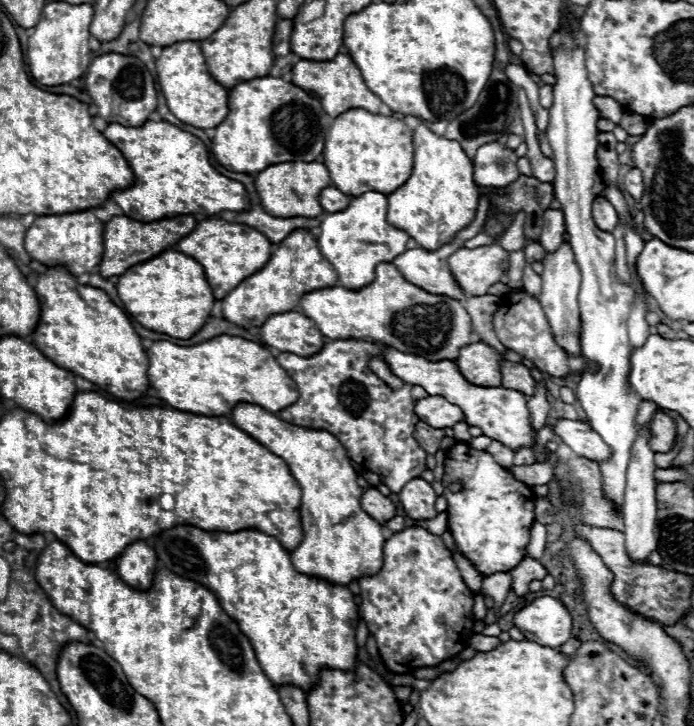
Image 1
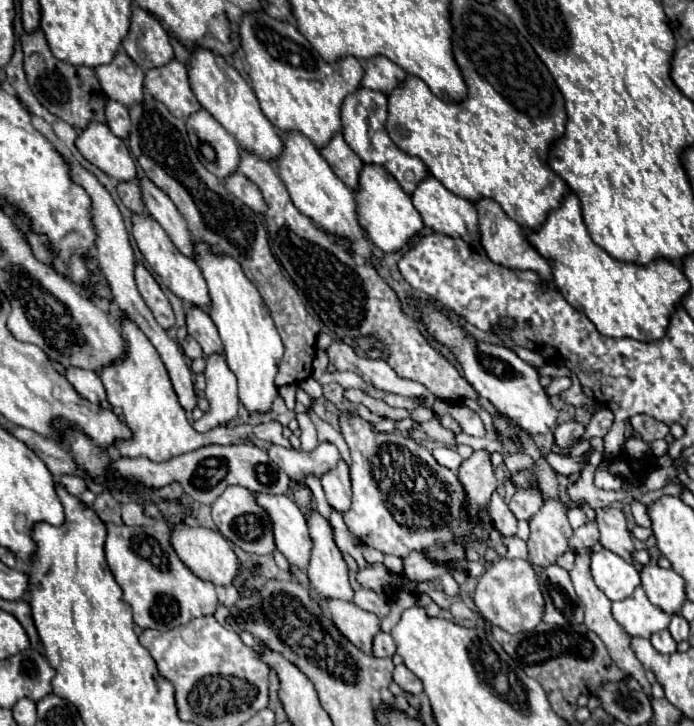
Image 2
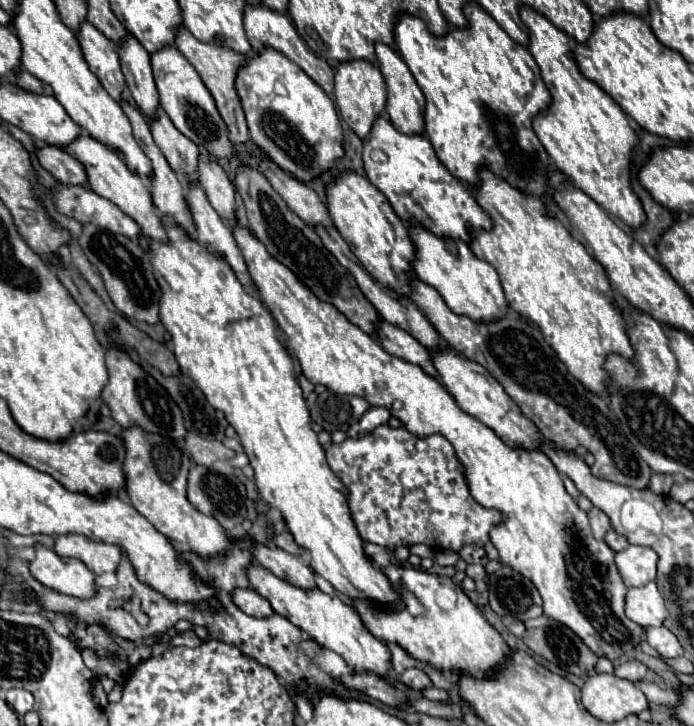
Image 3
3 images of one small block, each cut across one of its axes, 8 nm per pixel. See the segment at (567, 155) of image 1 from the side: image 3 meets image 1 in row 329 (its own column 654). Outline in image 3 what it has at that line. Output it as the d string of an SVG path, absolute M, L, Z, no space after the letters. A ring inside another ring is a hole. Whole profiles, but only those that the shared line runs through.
M648 582L646 586L640 586L640 588L628 588L626 616L644 628L660 626L664 622L664 618L668 616L668 610L654 582Z

